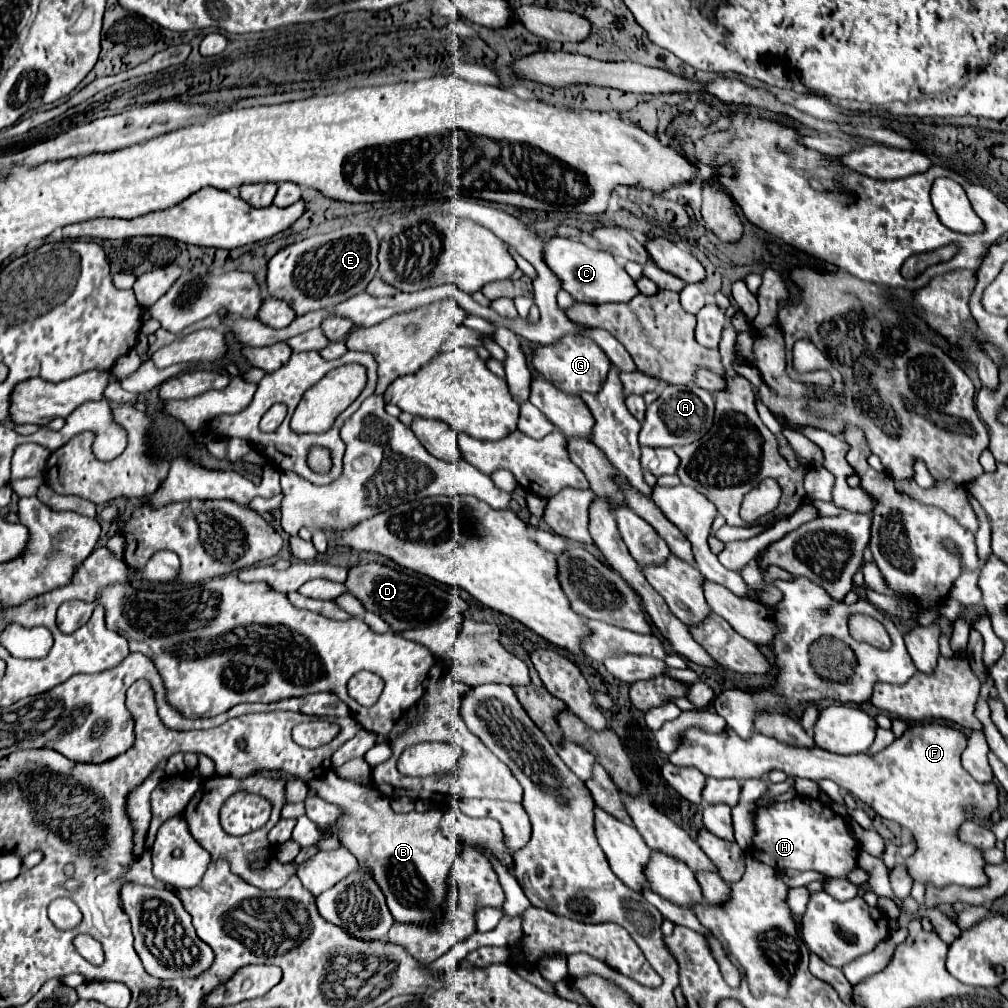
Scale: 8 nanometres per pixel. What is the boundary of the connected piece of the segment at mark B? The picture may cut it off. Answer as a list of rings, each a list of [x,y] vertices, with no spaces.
[[[332,770],[320,778],[306,780],[306,786],[316,796],[336,804],[342,810],[342,816],[338,816],[334,824],[320,828],[303,815],[297,819],[292,840],[300,846],[312,846],[332,836],[338,838],[338,842],[348,848],[364,868],[374,872],[374,880],[378,880],[396,922],[430,928],[440,926],[444,920],[444,904],[450,894],[450,868],[462,852],[462,840],[458,840],[458,836],[444,838],[440,834],[440,810],[432,808],[426,812],[394,814],[390,810],[390,800],[384,794],[348,780],[344,782]]]

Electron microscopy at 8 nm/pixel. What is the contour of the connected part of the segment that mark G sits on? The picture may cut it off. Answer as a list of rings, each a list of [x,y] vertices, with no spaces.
[[[564,336],[554,344],[546,344],[534,352],[532,364],[536,372],[546,376],[546,380],[552,380],[554,386],[568,394],[580,394],[580,392],[598,392],[602,382],[606,380],[606,372],[610,368],[608,356],[600,350],[596,342],[584,336]]]

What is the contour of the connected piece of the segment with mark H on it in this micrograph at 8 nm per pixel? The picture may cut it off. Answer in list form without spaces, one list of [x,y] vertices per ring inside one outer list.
[[[796,796],[794,800],[788,800],[788,802],[774,802],[770,806],[762,806],[756,812],[754,824],[756,824],[756,834],[754,834],[752,854],[776,870],[786,870],[786,868],[816,870],[826,876],[846,878],[856,868],[856,858],[858,858],[858,848],[860,848],[858,840],[848,830],[846,820],[840,814],[836,814],[828,804],[822,804],[820,800]]]

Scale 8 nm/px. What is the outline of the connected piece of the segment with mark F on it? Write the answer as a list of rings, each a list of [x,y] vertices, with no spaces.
[[[948,724],[908,726],[900,738],[872,758],[866,758],[866,754],[840,756],[822,748],[790,748],[764,734],[742,740],[730,728],[724,734],[706,734],[694,728],[690,730],[690,742],[692,746],[682,746],[670,754],[674,766],[698,768],[708,778],[748,780],[762,778],[770,770],[782,770],[788,776],[800,776],[814,782],[830,778],[868,804],[878,816],[898,822],[914,836],[916,852],[906,860],[906,868],[914,880],[936,888],[948,884],[982,888],[988,884],[984,872],[988,862],[984,860],[982,850],[962,842],[958,830],[968,822],[968,808],[980,820],[986,820],[998,810],[998,786],[994,782],[982,784],[964,770],[960,754],[964,752],[968,738]]]

